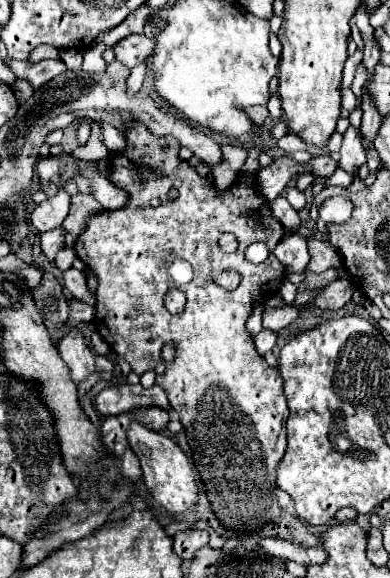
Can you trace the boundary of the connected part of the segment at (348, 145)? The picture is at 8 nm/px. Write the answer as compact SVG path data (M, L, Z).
M349 127L343 133L343 143L341 143L339 155L341 155L339 167L351 175L353 175L355 167L361 167L365 163L365 147L363 147L363 137L361 137L359 129Z

